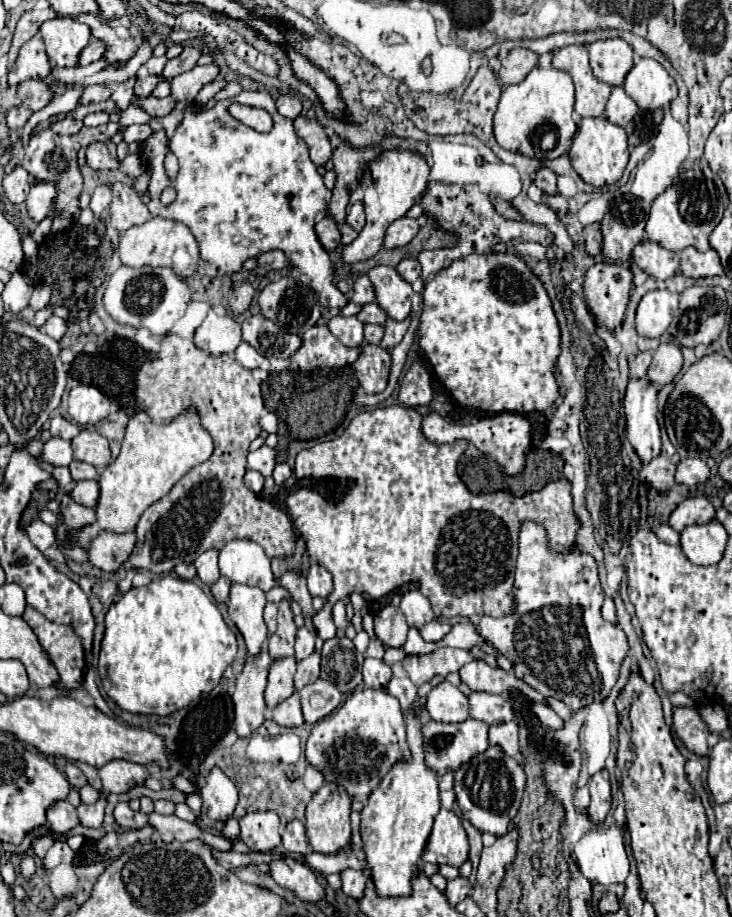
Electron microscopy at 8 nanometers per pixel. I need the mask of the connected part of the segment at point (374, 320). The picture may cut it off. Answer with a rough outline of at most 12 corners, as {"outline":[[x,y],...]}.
{"outline":[[376,302],[356,314],[364,324],[384,324],[386,312]]}

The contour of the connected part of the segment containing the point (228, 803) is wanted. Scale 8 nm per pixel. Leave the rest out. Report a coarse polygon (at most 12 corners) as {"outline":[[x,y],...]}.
{"outline":[[216,766],[204,776],[206,814],[220,822],[238,802],[234,782]]}

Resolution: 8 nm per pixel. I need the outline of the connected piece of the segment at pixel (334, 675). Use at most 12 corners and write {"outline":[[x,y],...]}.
{"outline":[[330,638],[320,678],[350,694],[362,682],[364,656],[352,640]]}

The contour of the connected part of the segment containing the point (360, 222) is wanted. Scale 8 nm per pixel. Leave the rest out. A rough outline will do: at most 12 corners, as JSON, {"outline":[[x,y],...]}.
{"outline":[[362,202],[351,206],[346,222],[356,232],[364,228],[366,215]]}

